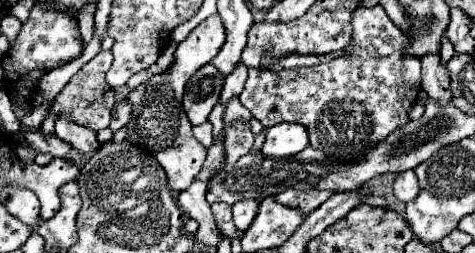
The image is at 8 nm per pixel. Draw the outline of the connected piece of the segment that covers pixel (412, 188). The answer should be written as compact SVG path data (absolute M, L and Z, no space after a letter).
M406 170L406 172L400 172L396 176L396 182L394 182L394 196L400 200L400 202L410 202L412 198L416 198L418 194L418 178L414 174L414 170Z

